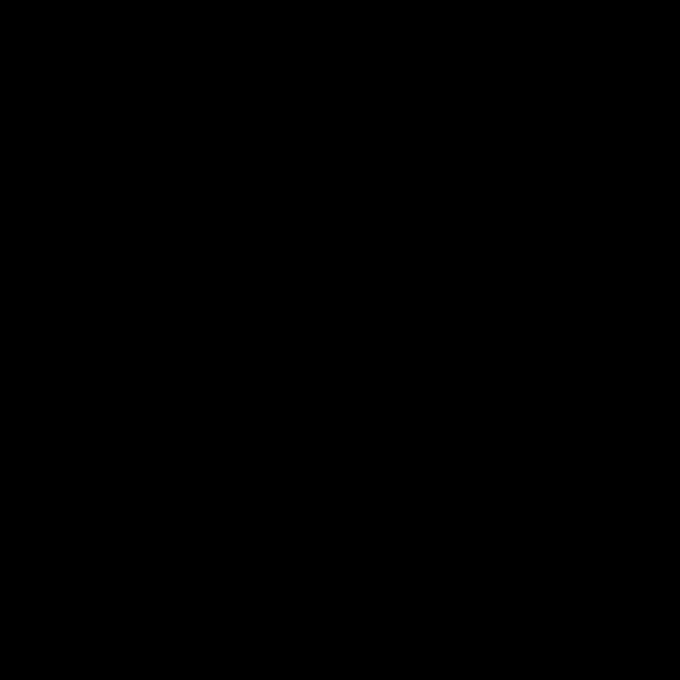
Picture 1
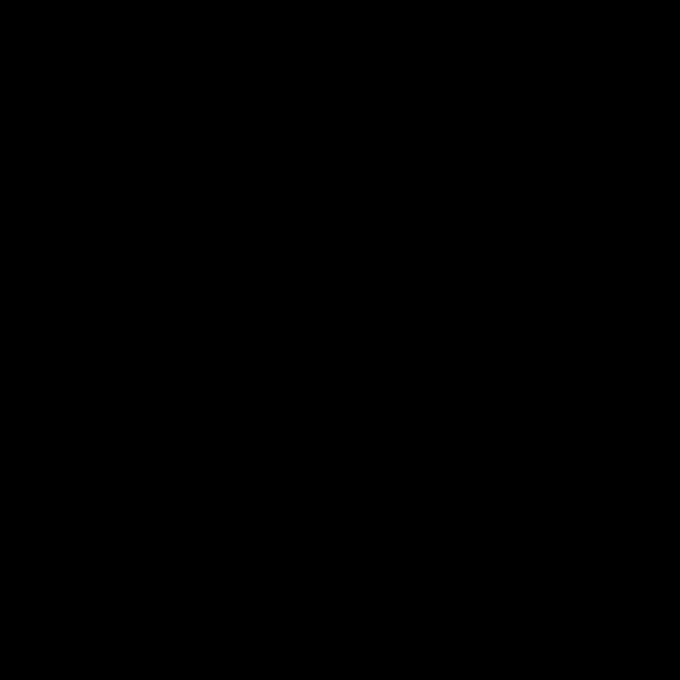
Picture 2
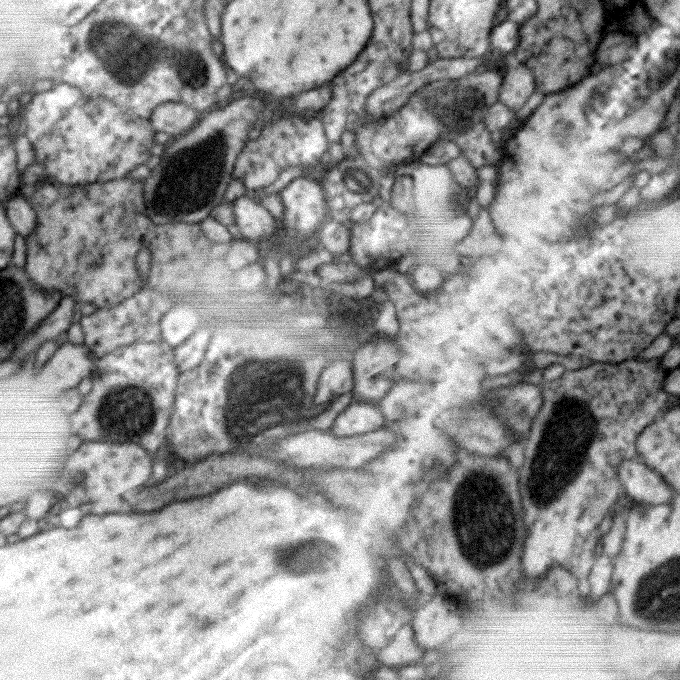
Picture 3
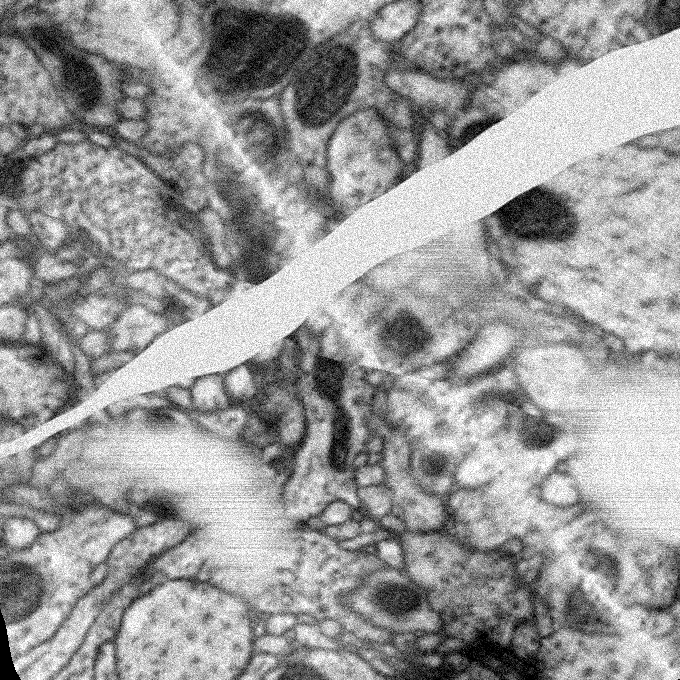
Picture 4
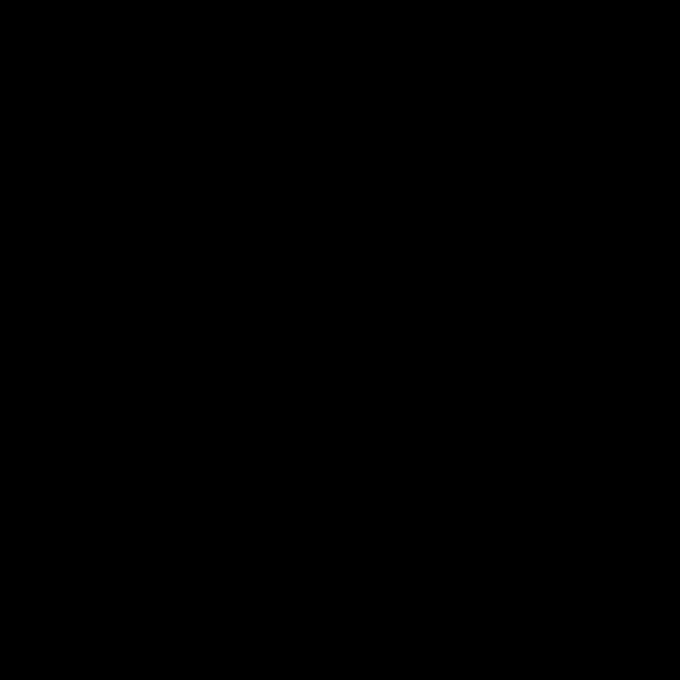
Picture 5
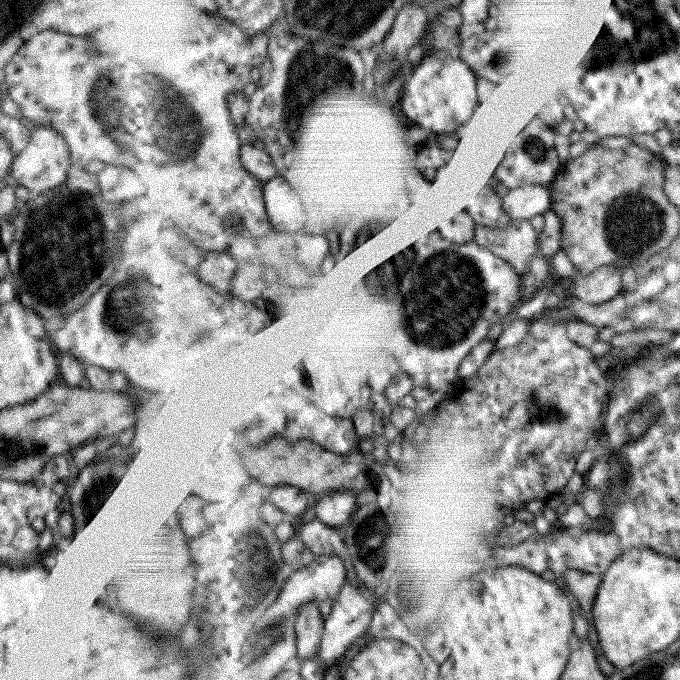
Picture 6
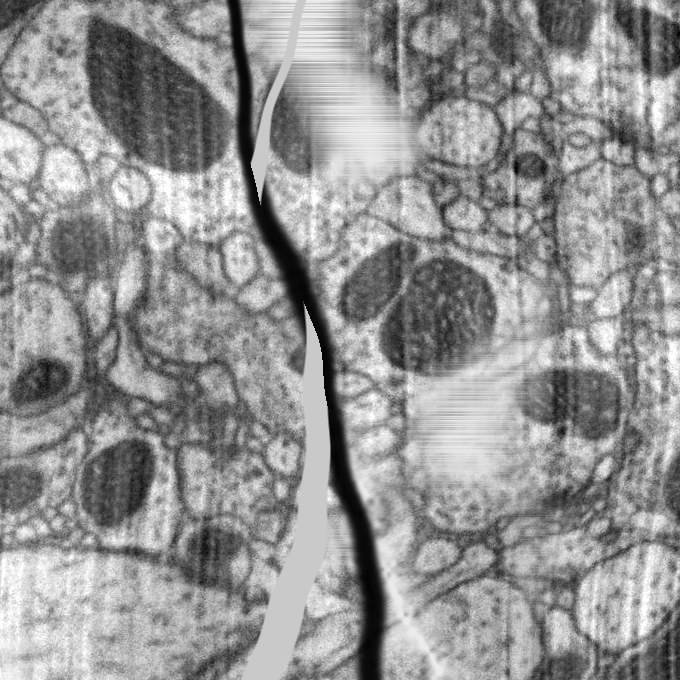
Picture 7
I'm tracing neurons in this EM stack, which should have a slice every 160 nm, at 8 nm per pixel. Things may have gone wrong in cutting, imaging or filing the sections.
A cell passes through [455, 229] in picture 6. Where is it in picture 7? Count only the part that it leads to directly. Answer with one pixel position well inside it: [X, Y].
[405, 203]

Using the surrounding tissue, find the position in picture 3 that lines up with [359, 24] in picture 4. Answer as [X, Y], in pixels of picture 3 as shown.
[482, 577]

